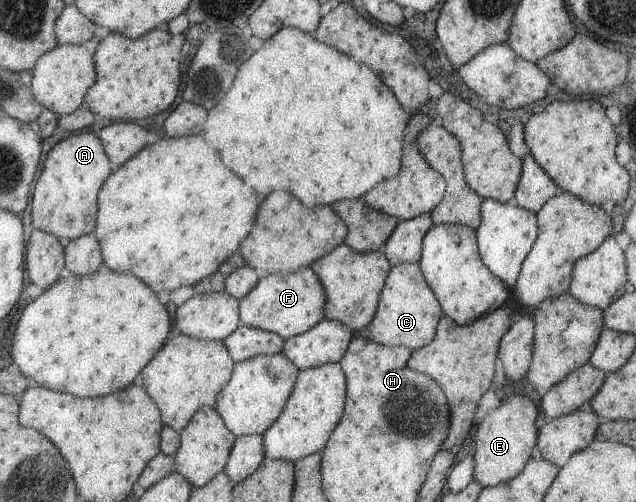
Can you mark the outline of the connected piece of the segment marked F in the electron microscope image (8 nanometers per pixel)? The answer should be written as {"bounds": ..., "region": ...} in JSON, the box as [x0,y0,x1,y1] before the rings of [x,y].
{"bounds":[240,266,326,340],"region":[[[308,266],[295,272],[262,274],[258,285],[248,295],[240,299],[240,304],[242,324],[277,333],[287,340],[306,333],[325,318],[326,290],[322,285],[321,277],[314,271],[312,266]]]}

